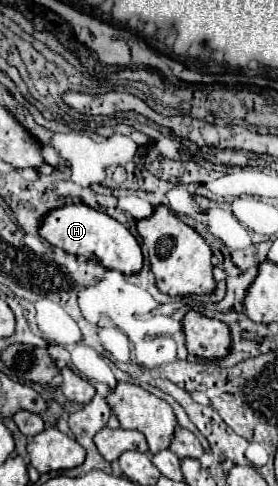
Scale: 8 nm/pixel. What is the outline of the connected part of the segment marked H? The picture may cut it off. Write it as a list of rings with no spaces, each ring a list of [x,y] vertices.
[[[71,204],[71,206],[51,210],[43,218],[39,234],[51,246],[57,246],[57,248],[61,248],[61,250],[65,250],[69,254],[93,258],[93,260],[101,262],[105,268],[119,270],[119,272],[123,272],[127,276],[137,274],[143,268],[143,252],[141,252],[139,242],[135,240],[135,236],[121,222],[111,218],[109,214],[93,210],[93,208],[83,206],[83,204],[81,206]]]

